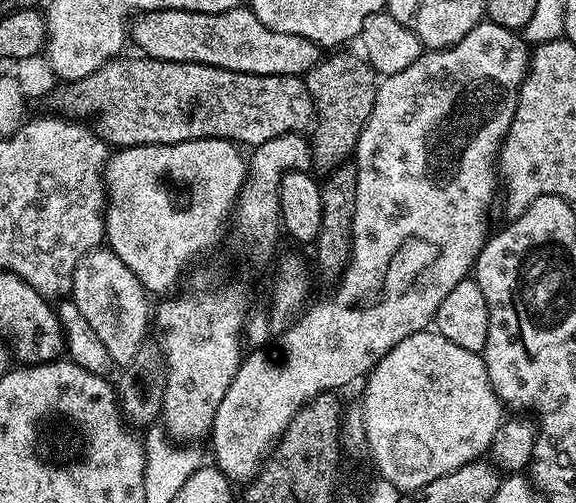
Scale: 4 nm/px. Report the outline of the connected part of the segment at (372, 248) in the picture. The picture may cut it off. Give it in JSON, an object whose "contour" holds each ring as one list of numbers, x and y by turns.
{"contour":[[484,19,480,21,477,27,473,27,473,31,469,31,469,35,465,35,465,39,461,39,461,43,457,43,448,49,432,49,430,51,424,51,413,63,409,63,409,67,405,67,405,71,397,71,391,77,383,77,382,80,378,82,375,91,373,111,369,115,367,122,363,124,363,130,357,139,353,154,353,163,357,168,359,168,359,170,357,171,357,207,355,208,355,214,353,215,353,235,351,236,351,261,347,264,346,269,343,270,341,276,338,278,337,284,339,284,339,286,336,287,335,294,333,294,328,301,319,301,316,305,308,304,296,321,292,323,292,326,285,330,284,333,276,336,273,343,268,344,266,348,252,348,250,352,244,356,243,362,239,364,237,375,233,375,233,383,229,383,229,391,225,391,225,399,221,399,221,403,217,407,215,418,213,419,213,427,209,434,209,442,211,441,213,455,215,457,213,458,214,464,216,465,216,468,227,476,228,480,235,483,238,483,238,481,240,481,240,483,250,481,259,472,259,466,266,460,266,457,274,448,279,437,285,431,285,427,289,427,293,415,297,415,297,411,302,407,302,405,309,404,314,397,321,395,322,393,340,391,339,389,345,388,346,385,353,384,358,377,359,380,366,378,367,374,374,369,377,362,379,362,386,353,393,351,393,347,397,347,397,343,401,343,401,339,409,339,409,335,424,332,424,330,434,322,435,316,437,315,437,307,441,307,442,301,445,300,445,295,449,295,449,291,453,291,453,287,457,287,457,283,468,280,469,274,474,270,475,260,478,259,479,253,487,243,489,236,489,230,487,230,487,212,490,211,491,204,493,204,494,201,497,201,497,158,499,156,499,148,503,146,505,135,513,123,513,115,515,114,515,108,517,107,519,88,525,79,530,64,531,55,529,52,528,42,524,41,522,36,520,36,516,30,506,29,497,23,493,23,490,19]]}

